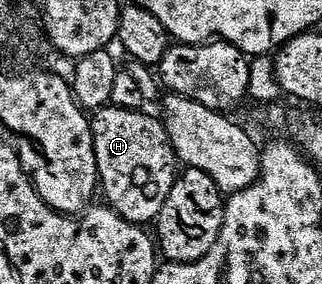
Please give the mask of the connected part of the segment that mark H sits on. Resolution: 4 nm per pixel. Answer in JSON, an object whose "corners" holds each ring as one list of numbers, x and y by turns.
{"corners":[[107,108,98,115,93,115,94,125,94,155,98,165,98,181,100,190,106,193,105,201,111,210,115,210,124,220,135,224,153,223,162,210,162,203,168,200,172,192,176,175,180,166,174,157,174,149,170,143,170,137,165,125,158,122,150,114,144,114,139,110,124,110]]}

